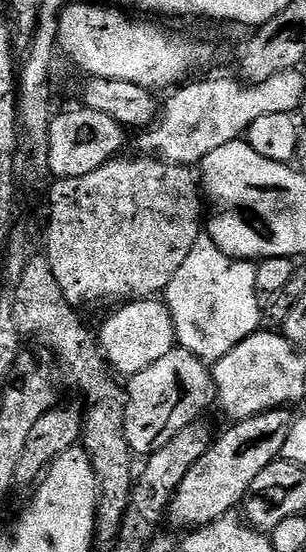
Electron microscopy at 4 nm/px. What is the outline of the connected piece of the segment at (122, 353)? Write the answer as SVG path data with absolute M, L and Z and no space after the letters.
M134 299L114 309L117 310L102 323L99 332L101 352L114 374L122 373L125 379L134 377L139 371L147 371L151 363L159 363L163 355L173 352L177 345L177 332L164 300Z

